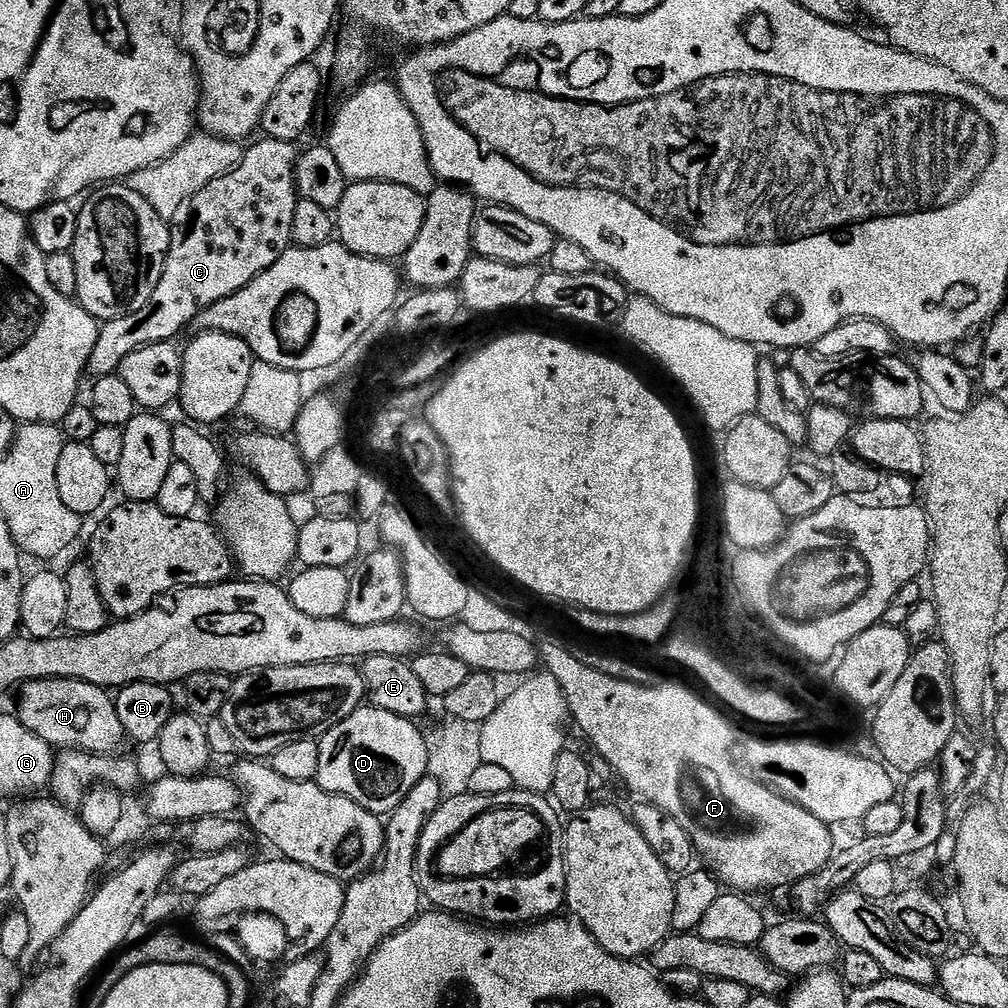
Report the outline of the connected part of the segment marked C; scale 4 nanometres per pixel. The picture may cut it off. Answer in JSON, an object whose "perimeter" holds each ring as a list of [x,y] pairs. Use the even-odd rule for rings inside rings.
{"perimeter":[[[260,138],[253,148],[245,151],[242,162],[230,174],[218,178],[206,190],[194,194],[182,210],[178,210],[178,218],[171,225],[172,241],[168,247],[168,257],[164,263],[164,273],[150,294],[150,302],[142,306],[134,314],[124,320],[109,320],[101,327],[98,342],[94,344],[94,354],[90,354],[88,372],[93,377],[110,376],[119,373],[122,358],[134,354],[134,350],[145,348],[151,344],[166,344],[175,341],[176,335],[184,327],[195,325],[200,312],[214,302],[222,302],[222,298],[230,298],[238,290],[242,290],[254,278],[258,278],[292,244],[292,227],[294,226],[294,206],[298,199],[296,190],[296,162],[298,148],[296,144]]]}

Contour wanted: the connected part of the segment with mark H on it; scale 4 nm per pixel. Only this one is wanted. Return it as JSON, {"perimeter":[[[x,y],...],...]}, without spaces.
{"perimeter":[[[30,680],[19,689],[20,701],[14,709],[22,726],[48,743],[56,750],[71,750],[73,752],[95,752],[97,754],[116,754],[126,744],[126,733],[122,730],[122,722],[118,722],[116,701],[105,689],[94,686],[85,680]]]}

